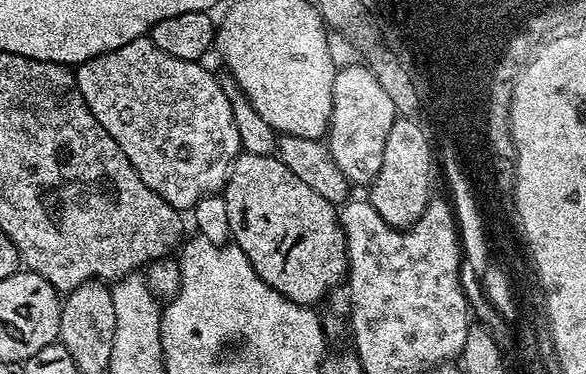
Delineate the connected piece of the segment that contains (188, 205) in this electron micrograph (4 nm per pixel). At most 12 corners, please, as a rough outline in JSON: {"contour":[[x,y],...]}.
{"contour":[[143,36],[77,63],[140,180],[189,211],[243,153],[219,75]]}

